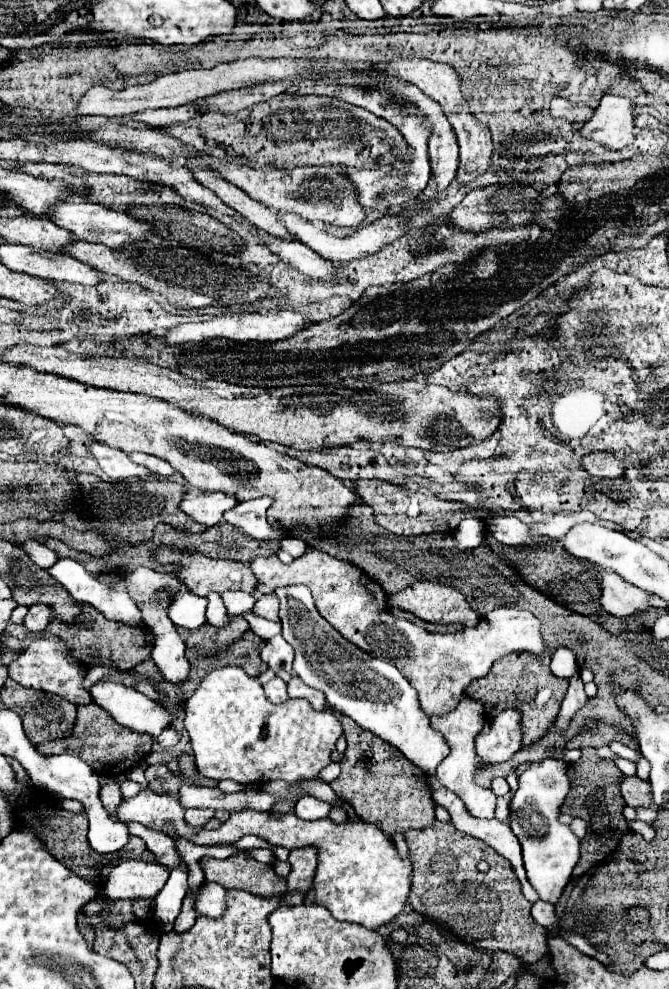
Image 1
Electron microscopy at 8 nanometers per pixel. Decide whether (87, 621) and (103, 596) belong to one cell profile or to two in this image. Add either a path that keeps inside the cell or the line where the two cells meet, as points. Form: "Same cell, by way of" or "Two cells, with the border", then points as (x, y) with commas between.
Two cells, with the border (79, 603), (91, 604), (96, 610), (102, 612), (108, 620), (129, 624), (131, 627), (143, 625)

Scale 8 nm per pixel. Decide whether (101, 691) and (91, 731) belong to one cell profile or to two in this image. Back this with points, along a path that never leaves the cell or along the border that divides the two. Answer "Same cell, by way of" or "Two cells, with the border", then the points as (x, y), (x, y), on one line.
Two cells, with the border (91, 701), (99, 704), (99, 707), (105, 708), (106, 712), (109, 712), (118, 724), (133, 730)

